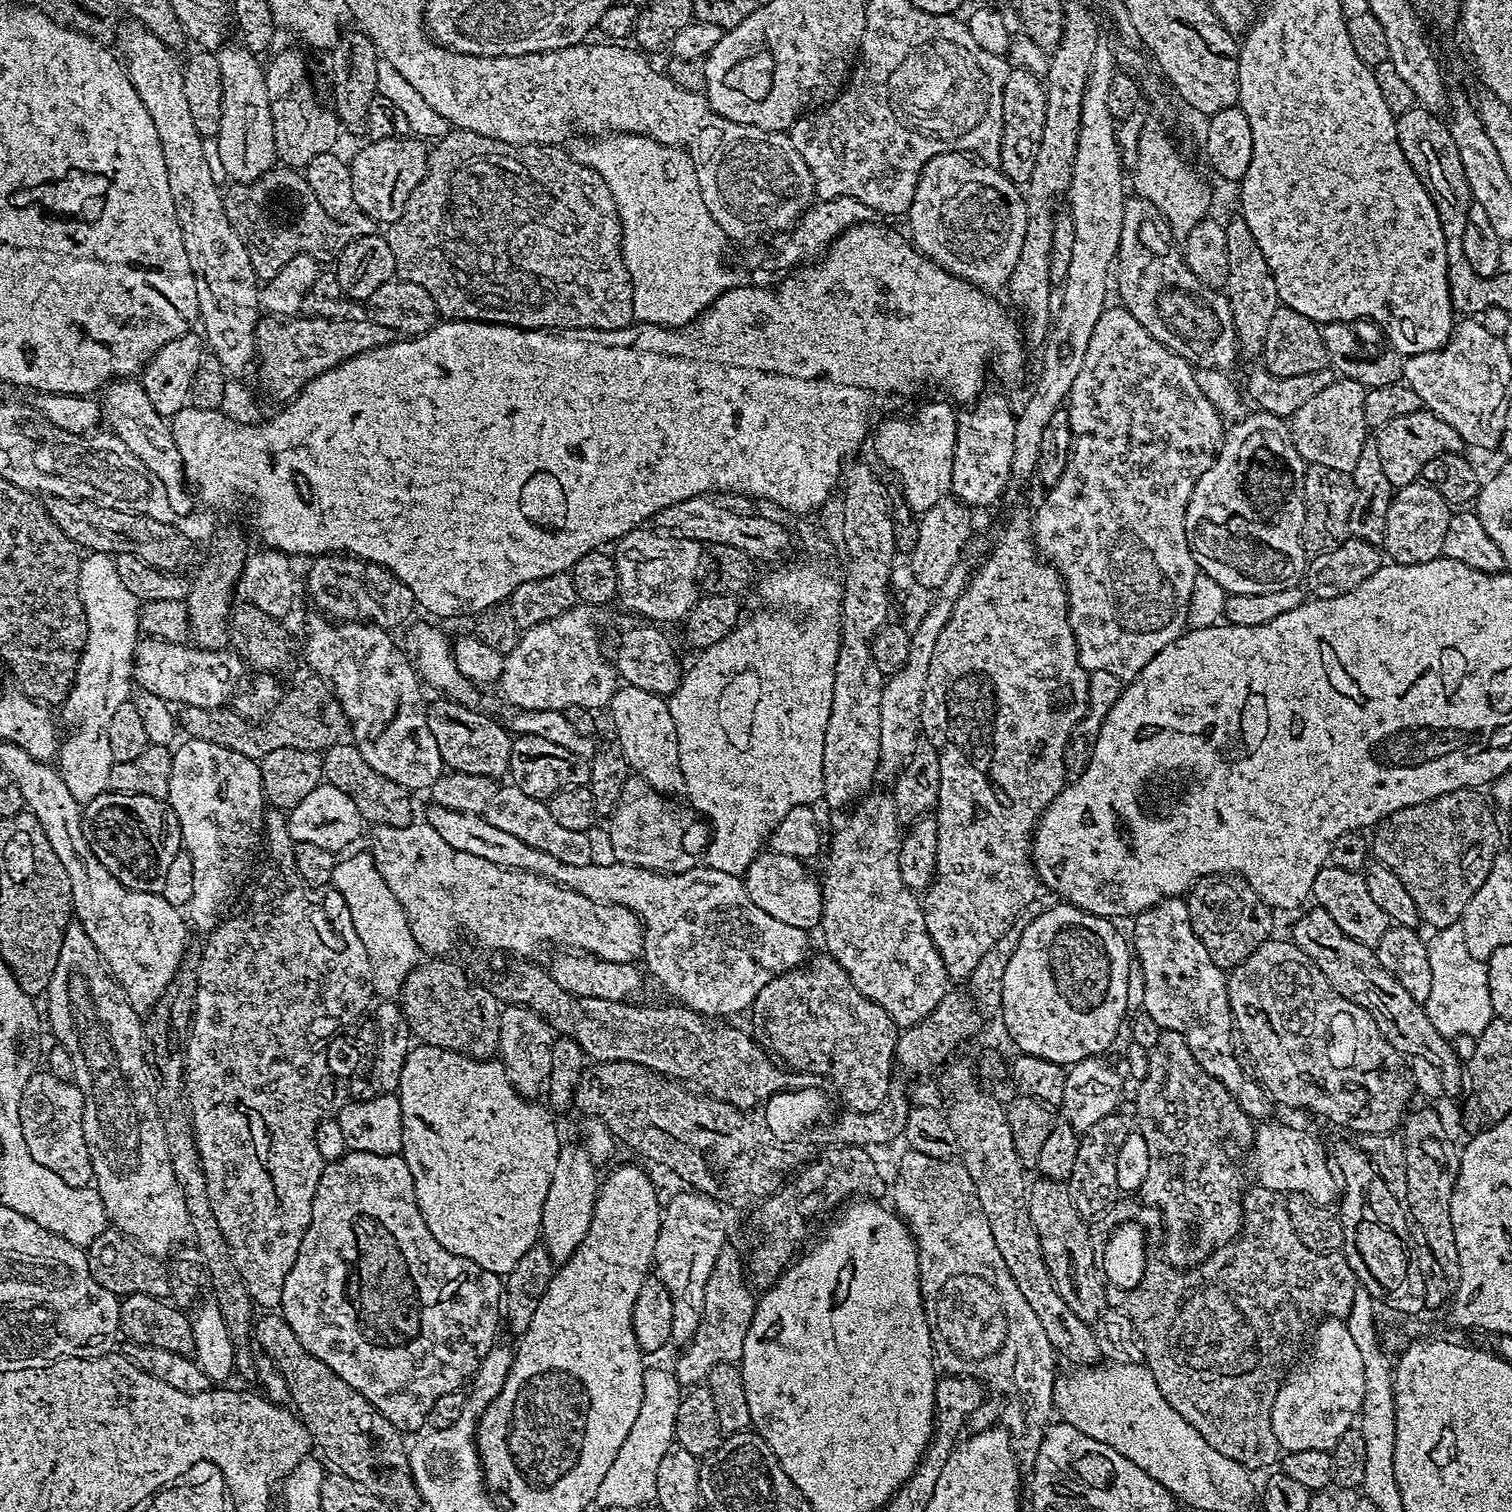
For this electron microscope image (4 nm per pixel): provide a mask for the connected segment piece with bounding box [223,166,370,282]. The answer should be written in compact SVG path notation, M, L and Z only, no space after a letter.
M276 166L252 184L233 183L230 188L223 193L224 212L238 238L248 247L252 268L260 282L270 279L294 256L304 253L317 258L331 257L339 254L354 237L369 231L369 217L363 214L343 224L340 221L343 219L325 210L295 167Z

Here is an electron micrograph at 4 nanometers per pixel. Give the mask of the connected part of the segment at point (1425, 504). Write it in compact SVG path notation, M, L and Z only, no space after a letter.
M1417 478L1399 485L1390 502L1382 548L1393 564L1430 562L1440 559L1442 555L1442 541L1446 539L1446 526L1450 526L1454 508L1448 504L1435 483L1423 484L1422 481Z

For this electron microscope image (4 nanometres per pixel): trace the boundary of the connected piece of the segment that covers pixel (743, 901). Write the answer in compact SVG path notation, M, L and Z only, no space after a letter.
M612 862L611 880L615 882L617 888L622 892L624 900L631 901L631 910L635 915L641 916L650 924L646 940L644 942L644 958L651 974L658 980L662 980L665 986L676 993L677 1001L684 1006L695 1010L701 1015L715 1016L714 1014L736 1014L742 1010L747 1011L757 996L758 991L766 986L766 983L772 981L774 977L780 976L783 972L788 972L792 968L799 967L807 957L808 948L807 929L790 925L782 922L778 917L769 914L764 908L754 903L748 888L743 879L733 871L722 870L707 864L694 866L682 872L656 872L653 868L637 863L619 863Z

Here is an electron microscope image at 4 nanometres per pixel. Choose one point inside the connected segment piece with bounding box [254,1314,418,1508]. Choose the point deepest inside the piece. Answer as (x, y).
(356, 1438)

